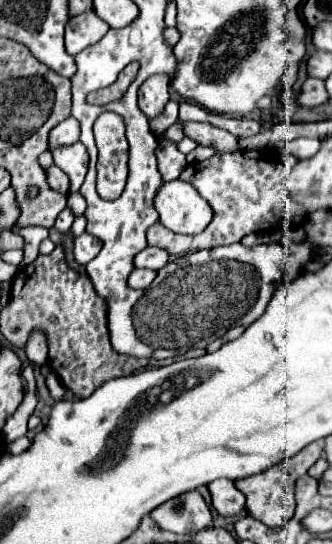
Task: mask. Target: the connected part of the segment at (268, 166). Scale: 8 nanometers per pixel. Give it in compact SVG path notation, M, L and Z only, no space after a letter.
M265 148L265 150L245 150L235 154L215 154L205 162L189 164L179 178L191 182L201 196L213 208L213 220L205 232L197 236L185 236L169 232L161 222L153 224L147 232L147 244L167 250L171 256L185 256L201 248L213 248L223 244L239 242L243 236L265 230L291 230L305 220L305 210L297 206L285 188L285 178L291 172L287 162L289 154L285 150Z

